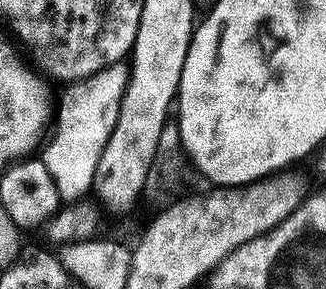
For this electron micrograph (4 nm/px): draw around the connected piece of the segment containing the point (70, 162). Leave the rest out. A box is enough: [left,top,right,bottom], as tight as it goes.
[42,61,129,200]

